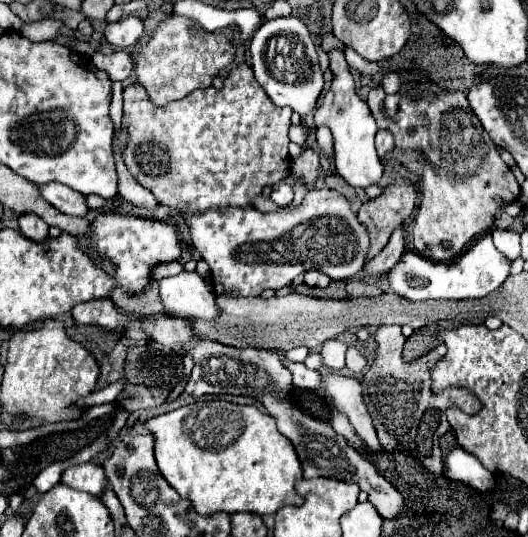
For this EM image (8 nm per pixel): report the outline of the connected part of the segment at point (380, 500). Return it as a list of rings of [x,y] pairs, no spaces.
[[[165,313],[151,315],[149,319],[141,319],[141,329],[157,343],[169,345],[169,349],[175,349],[181,357],[193,359],[193,373],[183,393],[189,395],[207,395],[207,393],[231,393],[231,395],[249,395],[259,399],[267,413],[277,419],[279,431],[293,443],[301,463],[303,463],[303,477],[331,477],[339,481],[355,481],[361,491],[369,495],[369,501],[375,505],[379,515],[383,519],[393,519],[403,511],[403,497],[391,483],[387,483],[385,477],[377,473],[377,469],[361,455],[357,453],[345,437],[333,431],[331,425],[325,425],[323,421],[317,421],[309,417],[307,413],[299,411],[299,407],[291,401],[291,373],[281,365],[281,361],[267,351],[257,349],[237,349],[227,347],[217,341],[205,339],[193,331],[191,323],[185,323],[185,319],[175,319]]]

